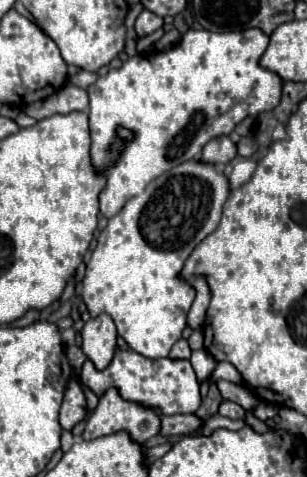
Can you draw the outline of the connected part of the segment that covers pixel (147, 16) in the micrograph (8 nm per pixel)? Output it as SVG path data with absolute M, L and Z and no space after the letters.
M143 10L137 20L135 20L135 32L139 38L145 38L149 34L153 34L157 28L163 26L163 18L161 16L155 16L153 12L149 10Z

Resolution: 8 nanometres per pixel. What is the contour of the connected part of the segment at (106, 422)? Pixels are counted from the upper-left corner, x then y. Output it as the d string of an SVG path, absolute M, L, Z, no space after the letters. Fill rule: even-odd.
M109 388L101 398L97 408L87 420L83 438L93 440L99 436L115 434L119 430L129 432L135 442L147 442L161 430L161 414L155 408L147 408L137 402L121 398L117 388Z

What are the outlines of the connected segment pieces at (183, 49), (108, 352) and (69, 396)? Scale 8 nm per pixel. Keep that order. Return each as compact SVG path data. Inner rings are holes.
M247 28L247 30L241 30L241 32L223 32L223 34L217 34L217 32L209 32L209 30L187 30L181 38L181 42L165 52L149 52L149 54L137 54L129 60L125 60L119 68L113 68L109 70L105 76L99 76L97 82L93 86L89 86L89 128L91 128L91 158L93 158L93 164L99 168L99 170L105 170L107 174L107 186L105 190L101 192L99 200L101 200L101 214L105 218L111 218L115 216L115 212L119 212L119 208L123 208L123 204L131 198L131 196L137 196L139 192L143 192L143 188L155 178L155 176L161 176L163 172L167 172L167 168L173 168L175 164L181 164L181 162L187 162L187 160L195 160L199 158L203 146L211 140L211 138L217 138L217 136L223 136L223 134L231 134L233 128L247 116L257 116L261 112L267 112L267 110L273 110L279 100L281 100L281 94L283 94L283 78L279 78L275 72L263 68L259 64L261 56L265 54L269 46L269 36L263 34L261 28ZM115 126L125 126L129 130L135 130L135 140L129 142L129 144L123 144L117 136L115 136Z
M99 314L97 318L91 318L85 322L81 330L81 350L85 356L93 362L97 370L105 370L117 350L117 330L113 320L107 314Z
M73 380L73 382L69 382L69 386L65 390L65 398L63 398L61 412L59 412L59 424L61 424L63 430L71 430L85 416L87 416L85 394L83 394L81 386Z

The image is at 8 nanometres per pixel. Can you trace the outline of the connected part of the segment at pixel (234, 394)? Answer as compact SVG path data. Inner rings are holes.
M227 380L217 382L217 386L219 386L221 396L225 400L231 400L231 402L243 406L247 412L253 410L253 408L257 408L257 404L259 404L259 400L253 396L253 392L247 390L245 386L239 386L239 384L233 384L233 382L227 382Z

